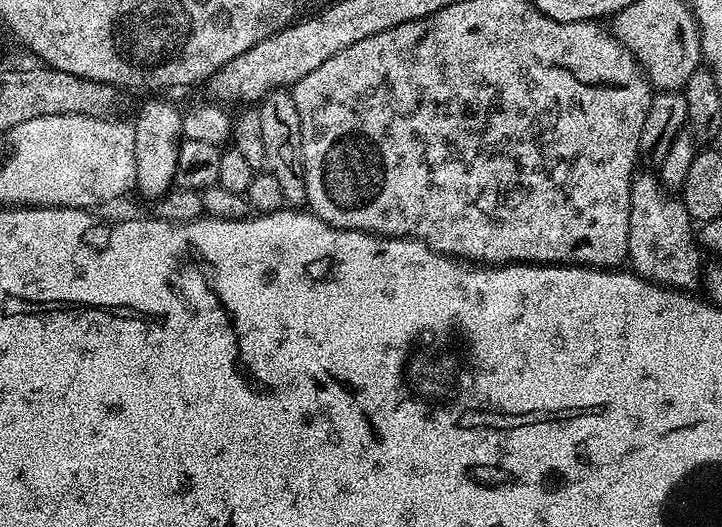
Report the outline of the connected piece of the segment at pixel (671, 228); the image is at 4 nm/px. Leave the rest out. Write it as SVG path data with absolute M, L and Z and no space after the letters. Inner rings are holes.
M637 171L632 177L630 194L630 234L628 259L631 271L663 288L692 290L701 283L702 263L694 228L683 203L669 194L660 183L659 175Z

